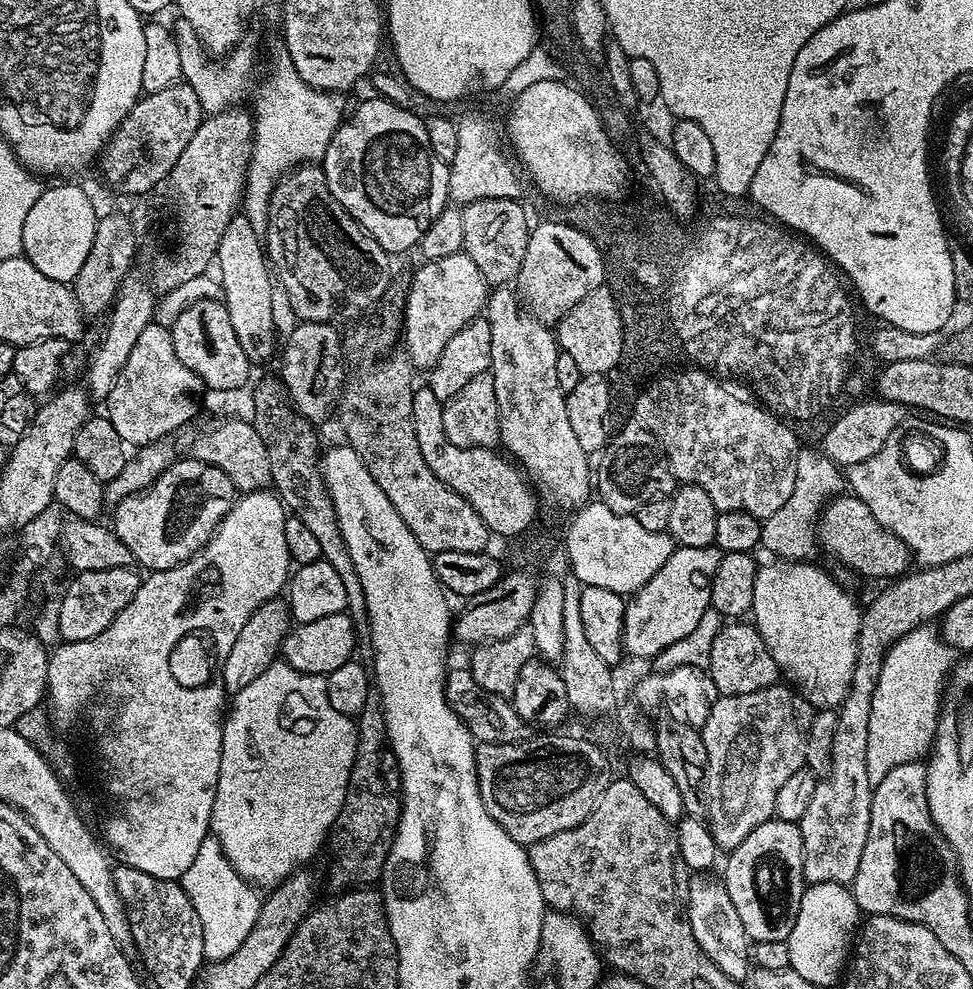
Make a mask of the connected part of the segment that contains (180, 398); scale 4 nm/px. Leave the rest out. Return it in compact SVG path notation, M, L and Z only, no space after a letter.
M153 322L138 334L138 342L134 342L134 350L130 350L130 358L126 358L126 366L122 366L108 395L106 415L125 445L155 444L195 418L200 392L202 385L194 370L186 370L178 354L174 354L171 331Z

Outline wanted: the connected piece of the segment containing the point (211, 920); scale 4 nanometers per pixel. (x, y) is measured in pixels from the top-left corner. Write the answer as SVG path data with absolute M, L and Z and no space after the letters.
M209 834L198 846L198 855L194 857L190 870L182 874L178 882L190 898L202 926L202 946L209 961L230 958L246 942L254 924L258 922L262 896L253 885L234 870L230 858L226 856L218 838Z

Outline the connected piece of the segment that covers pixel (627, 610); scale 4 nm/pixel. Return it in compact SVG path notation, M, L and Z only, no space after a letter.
M715 546L673 547L670 558L646 586L633 592L624 606L624 651L631 656L656 656L684 640L710 612L711 584L721 551Z

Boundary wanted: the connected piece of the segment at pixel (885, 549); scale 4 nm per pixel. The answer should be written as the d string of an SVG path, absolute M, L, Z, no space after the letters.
M837 494L824 505L818 521L818 544L832 556L837 556L848 568L861 572L864 576L873 576L876 580L887 581L898 578L908 569L910 553L905 544L894 535L874 514L870 514L870 506L862 502L854 494Z

